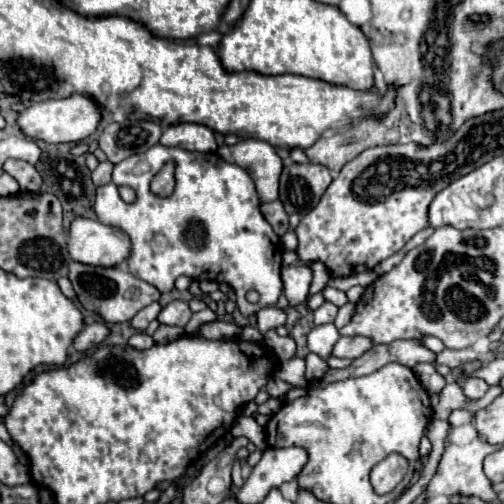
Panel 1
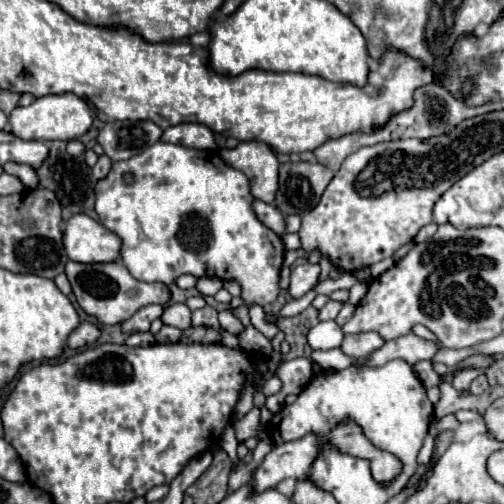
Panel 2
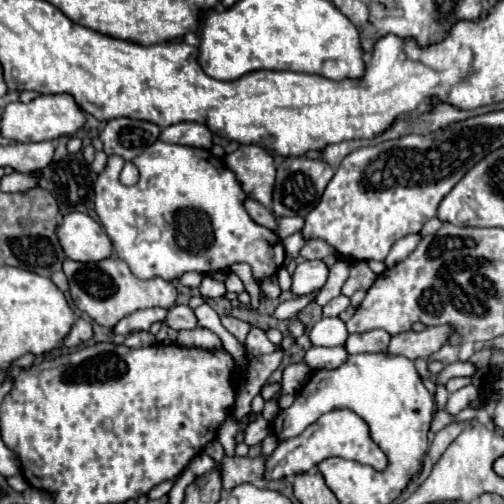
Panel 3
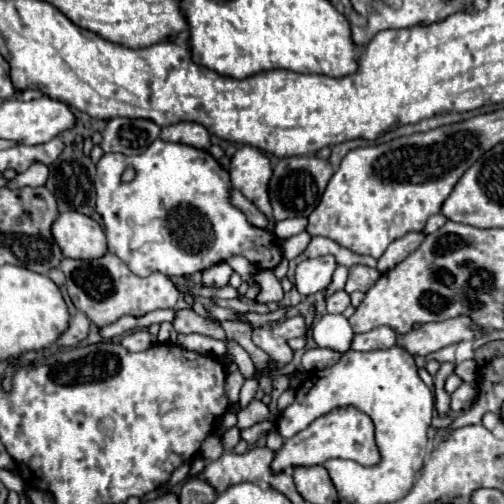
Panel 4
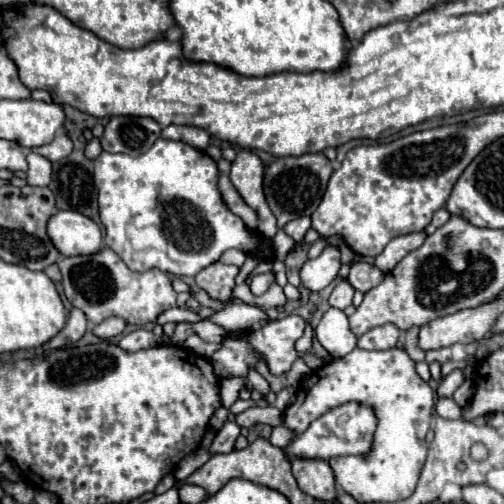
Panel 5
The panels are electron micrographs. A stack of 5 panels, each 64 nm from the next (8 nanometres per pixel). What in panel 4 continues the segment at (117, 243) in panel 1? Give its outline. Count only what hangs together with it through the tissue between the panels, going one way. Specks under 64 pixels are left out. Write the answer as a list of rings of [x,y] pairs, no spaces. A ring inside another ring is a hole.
[[[66,212],[52,224],[52,234],[66,258],[96,260],[108,252],[104,230],[80,212]]]

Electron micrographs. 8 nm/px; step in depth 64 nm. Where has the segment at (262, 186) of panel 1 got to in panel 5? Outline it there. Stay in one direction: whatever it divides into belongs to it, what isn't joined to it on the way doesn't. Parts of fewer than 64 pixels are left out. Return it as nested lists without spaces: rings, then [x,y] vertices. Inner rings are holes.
[[[240,150],[232,162],[230,182],[246,200],[246,204],[258,212],[258,218],[260,218],[258,232],[262,236],[274,236],[278,232],[276,218],[272,216],[262,190],[264,168],[266,168],[264,162],[252,150]]]

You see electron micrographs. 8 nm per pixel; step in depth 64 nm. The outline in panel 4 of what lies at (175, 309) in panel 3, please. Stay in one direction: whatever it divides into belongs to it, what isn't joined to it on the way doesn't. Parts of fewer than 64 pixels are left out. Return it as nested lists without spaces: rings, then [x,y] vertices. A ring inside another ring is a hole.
[[[180,308],[180,310],[176,310],[172,326],[174,326],[174,330],[178,334],[190,334],[190,332],[212,334],[212,326],[202,316],[198,316],[192,308]]]

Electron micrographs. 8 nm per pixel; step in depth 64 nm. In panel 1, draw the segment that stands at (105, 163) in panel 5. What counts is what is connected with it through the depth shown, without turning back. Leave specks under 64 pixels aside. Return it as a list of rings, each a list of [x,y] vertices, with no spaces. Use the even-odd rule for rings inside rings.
[[[156,144],[142,154],[130,156],[114,166],[112,182],[96,190],[94,212],[102,224],[116,226],[130,236],[132,254],[126,262],[130,274],[152,284],[162,294],[172,290],[178,276],[228,284],[234,288],[236,306],[246,318],[266,306],[274,306],[282,294],[282,244],[260,212],[254,180],[244,168],[228,164],[214,152],[184,152],[182,148]],[[170,160],[176,162],[176,188],[170,198],[158,198],[150,192],[150,182]],[[122,184],[136,190],[134,204],[126,204],[120,198],[118,186]],[[248,290],[260,294],[258,304],[246,300]]]

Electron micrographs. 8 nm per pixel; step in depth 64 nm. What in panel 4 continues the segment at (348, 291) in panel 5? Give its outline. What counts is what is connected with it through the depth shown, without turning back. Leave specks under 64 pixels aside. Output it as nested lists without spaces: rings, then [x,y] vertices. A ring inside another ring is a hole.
[[[344,290],[332,294],[332,296],[326,300],[326,308],[328,308],[330,314],[340,314],[340,312],[344,312],[348,306],[350,306],[350,296],[348,296]]]

